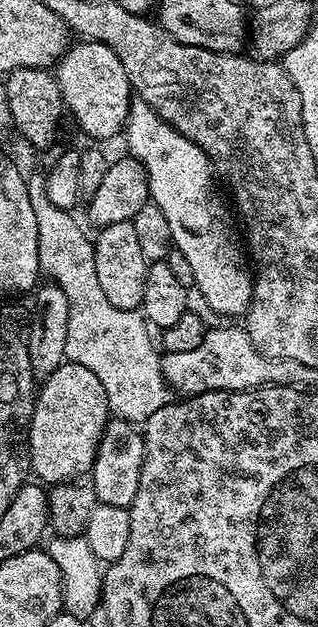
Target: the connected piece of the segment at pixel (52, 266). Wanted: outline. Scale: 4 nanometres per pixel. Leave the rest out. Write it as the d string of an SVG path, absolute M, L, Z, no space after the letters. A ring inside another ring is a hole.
M33 181L33 185L26 187L37 222L40 272L48 274L67 296L66 360L79 363L98 376L114 418L144 423L173 399L173 391L165 382L162 358L149 335L151 327L145 314L138 309L114 307L108 302L96 278L93 241L85 235L75 215L51 203L45 181Z

